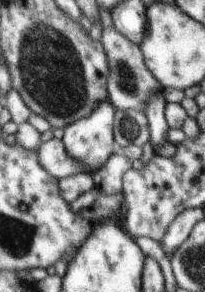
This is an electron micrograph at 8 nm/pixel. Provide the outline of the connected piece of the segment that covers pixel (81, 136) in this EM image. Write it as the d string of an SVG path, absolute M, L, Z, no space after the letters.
M100 101L93 108L90 115L72 122L64 129L63 146L75 160L78 160L84 167L85 172L94 172L103 167L111 155L115 152L116 142L113 138L113 125L116 110L108 101Z

